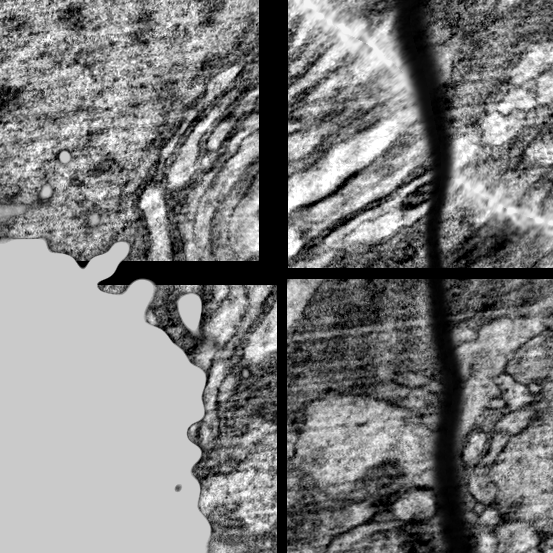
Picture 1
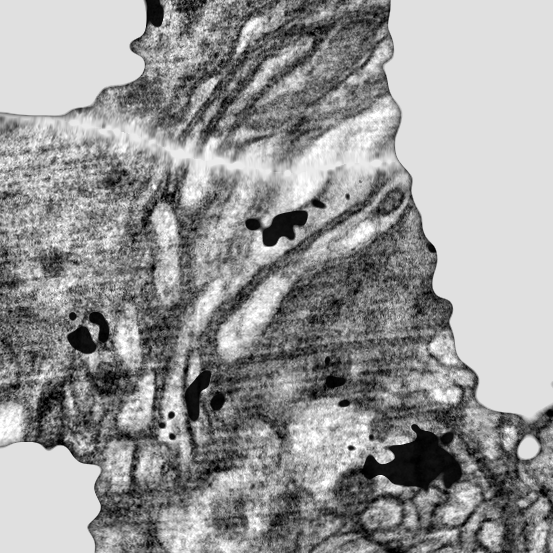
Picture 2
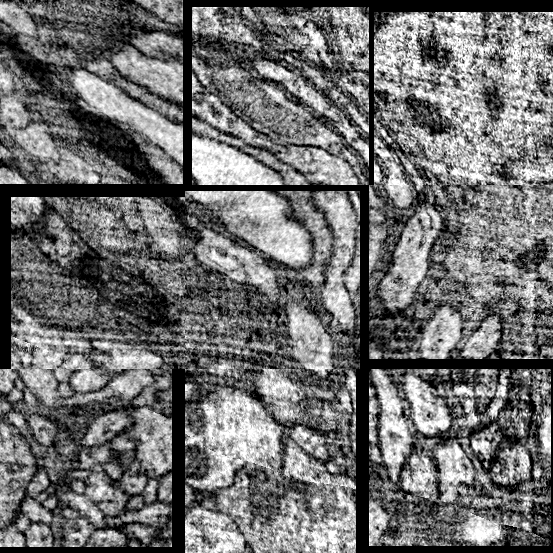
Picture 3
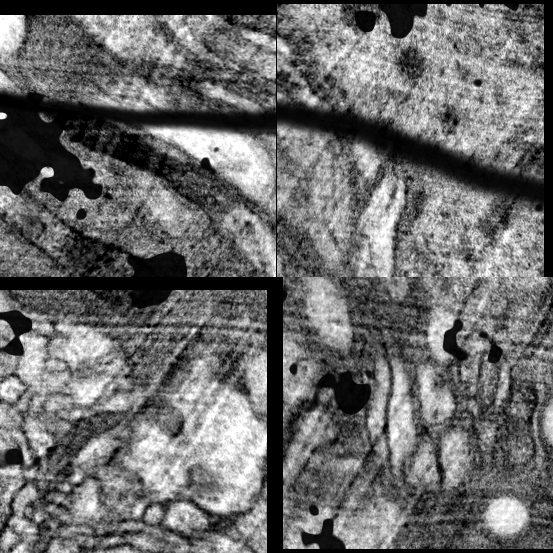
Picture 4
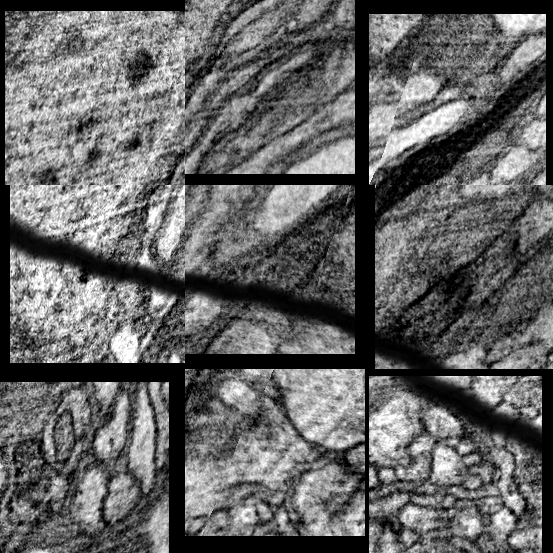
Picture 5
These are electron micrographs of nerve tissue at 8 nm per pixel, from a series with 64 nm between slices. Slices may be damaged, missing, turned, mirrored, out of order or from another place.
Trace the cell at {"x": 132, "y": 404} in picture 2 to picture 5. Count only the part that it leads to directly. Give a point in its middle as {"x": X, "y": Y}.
{"x": 111, "y": 440}

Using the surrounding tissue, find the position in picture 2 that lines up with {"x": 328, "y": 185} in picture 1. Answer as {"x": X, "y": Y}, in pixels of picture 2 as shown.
{"x": 313, "y": 186}

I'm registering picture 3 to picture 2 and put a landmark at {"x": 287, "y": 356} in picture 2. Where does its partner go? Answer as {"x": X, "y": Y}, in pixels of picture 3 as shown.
{"x": 278, "y": 368}

